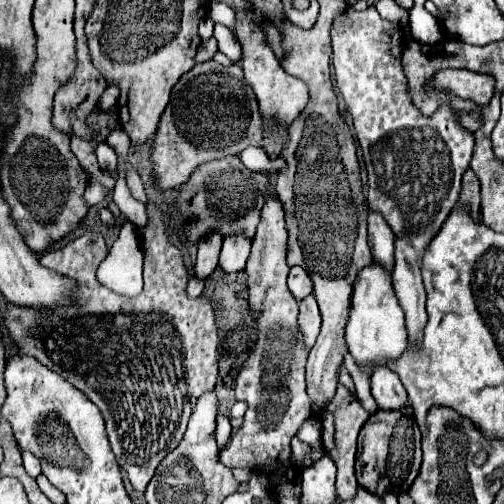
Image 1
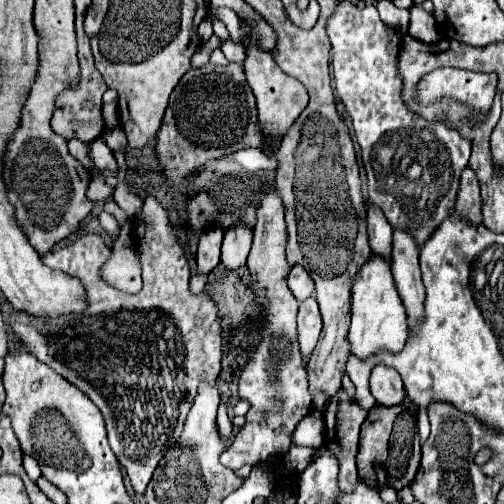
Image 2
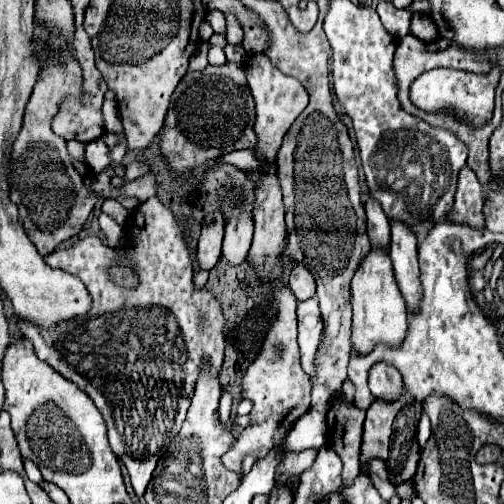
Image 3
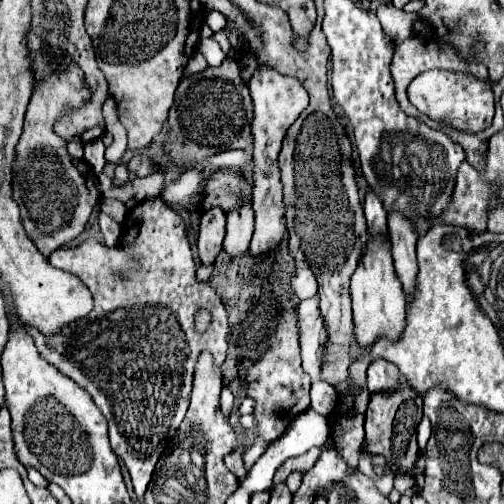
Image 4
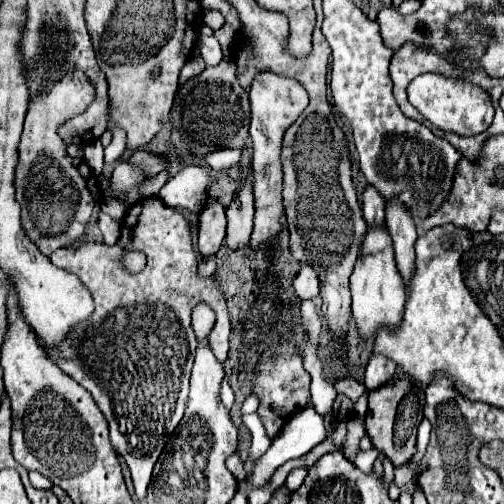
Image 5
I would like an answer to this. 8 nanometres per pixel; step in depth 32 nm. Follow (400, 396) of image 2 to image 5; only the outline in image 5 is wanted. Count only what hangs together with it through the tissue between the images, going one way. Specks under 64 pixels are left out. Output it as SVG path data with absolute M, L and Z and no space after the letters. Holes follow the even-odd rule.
M372 352L368 366L366 366L366 372L364 372L364 384L368 390L374 390L374 388L390 382L390 378L394 378L396 372L398 372L398 366L394 364L394 360Z

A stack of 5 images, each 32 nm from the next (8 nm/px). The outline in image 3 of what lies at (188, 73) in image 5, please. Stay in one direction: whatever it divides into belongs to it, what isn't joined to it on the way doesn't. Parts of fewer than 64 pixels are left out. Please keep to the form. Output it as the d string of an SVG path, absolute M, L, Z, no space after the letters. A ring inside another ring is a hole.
M202 46L196 51L196 54L194 53L190 58L189 69L193 71L200 71L208 64L206 48Z

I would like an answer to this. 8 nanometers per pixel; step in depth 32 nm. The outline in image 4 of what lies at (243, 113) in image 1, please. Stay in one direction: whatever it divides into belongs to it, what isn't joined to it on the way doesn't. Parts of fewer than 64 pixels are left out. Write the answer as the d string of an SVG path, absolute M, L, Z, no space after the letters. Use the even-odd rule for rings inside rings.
M226 58L216 68L208 66L204 72L184 78L176 90L168 124L170 136L166 140L166 148L178 166L192 166L222 150L250 150L252 100L248 86L240 80L240 68L236 60Z

